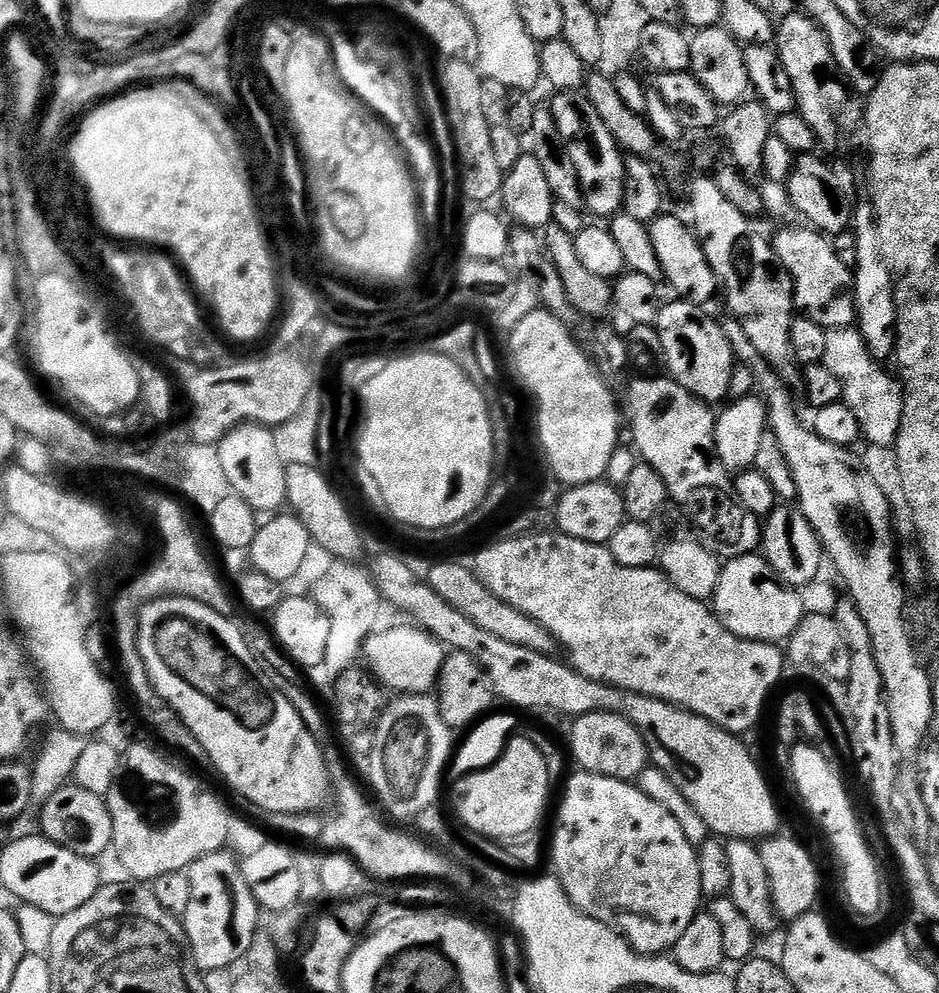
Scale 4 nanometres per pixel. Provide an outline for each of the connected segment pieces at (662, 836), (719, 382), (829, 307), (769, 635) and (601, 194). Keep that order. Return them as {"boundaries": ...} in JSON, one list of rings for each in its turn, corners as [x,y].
{"boundaries":[[[[583,770],[577,773],[564,788],[556,837],[552,840],[556,879],[579,912],[613,928],[635,952],[645,956],[671,953],[678,938],[686,934],[690,922],[701,912],[700,900],[705,899],[702,877],[698,874],[698,849],[682,834],[676,819],[662,810],[654,798],[646,798],[635,783]]],[[[673,299],[673,304],[665,303],[660,309],[654,327],[662,344],[662,360],[668,369],[667,375],[675,380],[692,396],[696,396],[709,406],[719,405],[729,399],[728,387],[734,367],[732,347],[723,327],[715,324],[698,304],[688,304],[685,300]]],[[[800,226],[804,228],[784,228],[776,237],[771,237],[771,245],[773,250],[776,252],[778,259],[784,264],[786,270],[793,278],[793,298],[795,300],[795,311],[802,314],[803,319],[813,320],[815,324],[821,324],[825,330],[831,330],[834,328],[846,328],[849,327],[856,319],[856,310],[852,307],[852,273],[853,269],[842,266],[842,262],[838,258],[838,254],[834,254],[832,245],[830,243],[829,237],[813,230],[808,226]]],[[[753,554],[750,556],[735,556],[733,560],[727,561],[720,569],[718,586],[716,593],[712,595],[711,603],[714,605],[716,616],[724,623],[726,630],[743,640],[753,640],[763,644],[779,645],[781,642],[787,642],[794,630],[803,622],[806,609],[804,609],[804,600],[797,589],[791,588],[785,584],[777,572],[769,566],[763,555]]],[[[556,92],[550,101],[554,114],[554,122],[558,122],[566,146],[570,150],[570,158],[574,158],[574,170],[578,170],[578,182],[582,186],[584,208],[596,216],[611,218],[624,207],[624,157],[616,139],[606,130],[606,122],[598,118],[598,110],[588,101],[587,96],[580,92]]]]}

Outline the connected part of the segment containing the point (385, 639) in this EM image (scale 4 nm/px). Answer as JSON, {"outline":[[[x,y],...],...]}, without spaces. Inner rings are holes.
{"outline":[[[407,627],[388,628],[385,632],[376,630],[365,641],[362,656],[364,660],[368,659],[367,667],[371,675],[385,689],[393,688],[393,693],[396,694],[423,696],[431,693],[437,687],[440,671],[444,665],[446,648],[423,628]]]}

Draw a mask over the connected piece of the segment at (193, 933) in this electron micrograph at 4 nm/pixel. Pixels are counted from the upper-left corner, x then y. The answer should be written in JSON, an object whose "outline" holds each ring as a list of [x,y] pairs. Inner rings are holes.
{"outline":[[[221,850],[198,858],[198,862],[191,864],[186,871],[190,878],[190,906],[186,906],[182,923],[188,944],[192,947],[194,962],[203,973],[223,968],[231,969],[232,964],[238,963],[239,960],[243,961],[247,957],[262,924],[262,909],[256,903],[254,894],[246,882],[241,861],[235,860],[228,850]]]}

